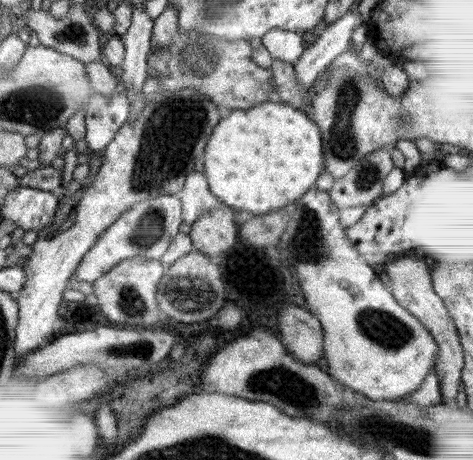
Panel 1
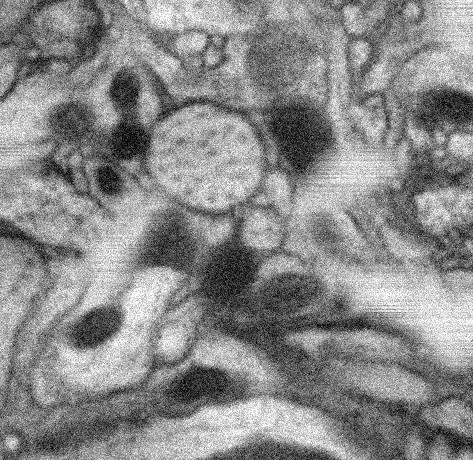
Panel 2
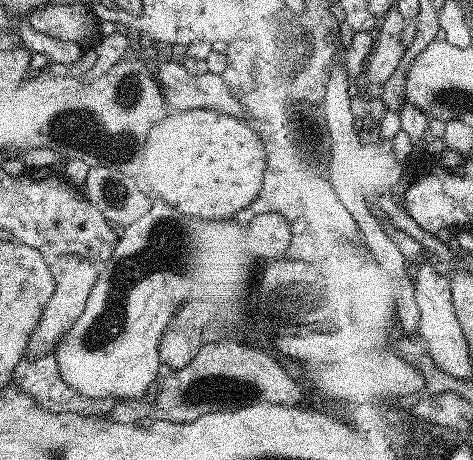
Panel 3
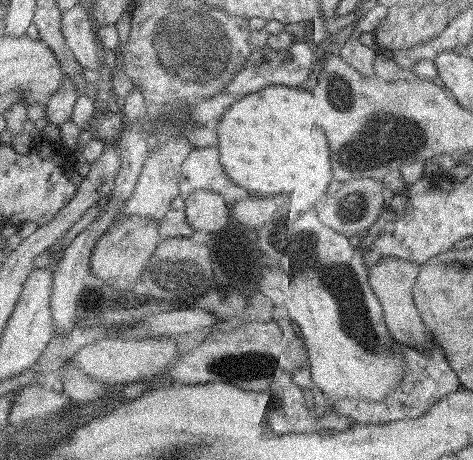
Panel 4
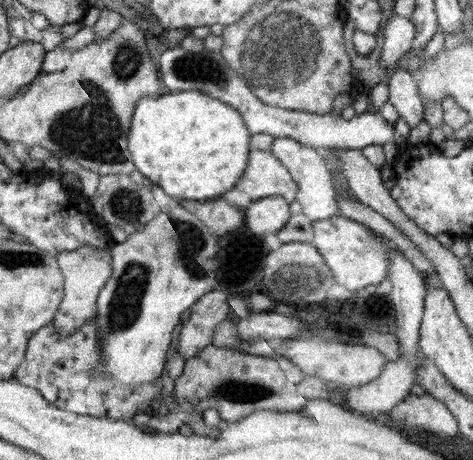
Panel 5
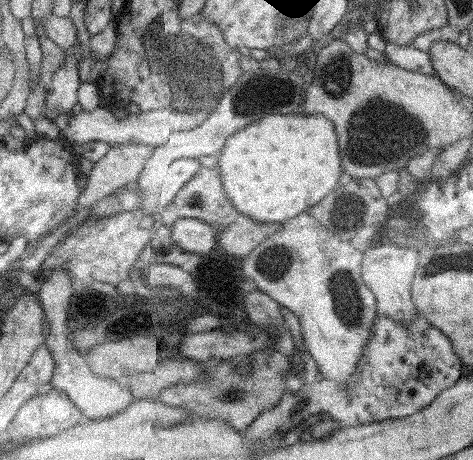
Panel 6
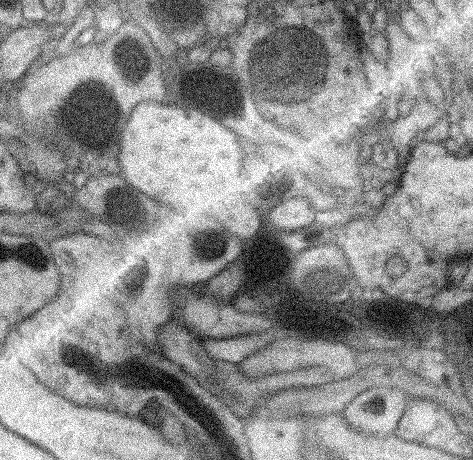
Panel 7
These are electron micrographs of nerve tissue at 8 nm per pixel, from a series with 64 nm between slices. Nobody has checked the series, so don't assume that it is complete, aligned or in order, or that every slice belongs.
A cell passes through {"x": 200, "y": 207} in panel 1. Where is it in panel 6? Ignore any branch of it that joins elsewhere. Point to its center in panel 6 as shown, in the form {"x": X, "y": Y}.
{"x": 202, "y": 198}

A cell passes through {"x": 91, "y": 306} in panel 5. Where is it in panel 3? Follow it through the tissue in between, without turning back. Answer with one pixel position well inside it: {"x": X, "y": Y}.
{"x": 74, "y": 276}

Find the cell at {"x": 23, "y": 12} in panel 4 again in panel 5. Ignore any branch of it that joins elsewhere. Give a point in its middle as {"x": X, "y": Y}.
{"x": 451, "y": 17}

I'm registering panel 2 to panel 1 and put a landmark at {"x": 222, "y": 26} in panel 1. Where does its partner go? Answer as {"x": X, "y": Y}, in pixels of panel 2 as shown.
{"x": 250, "y": 26}

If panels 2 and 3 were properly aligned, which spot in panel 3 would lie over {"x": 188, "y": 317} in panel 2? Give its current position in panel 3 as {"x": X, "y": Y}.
{"x": 190, "y": 324}

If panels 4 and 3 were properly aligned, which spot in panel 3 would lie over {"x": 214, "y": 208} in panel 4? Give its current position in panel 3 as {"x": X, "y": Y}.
{"x": 263, "y": 231}

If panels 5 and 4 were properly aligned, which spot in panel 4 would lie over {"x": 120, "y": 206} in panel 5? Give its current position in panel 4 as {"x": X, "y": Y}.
{"x": 355, "y": 212}

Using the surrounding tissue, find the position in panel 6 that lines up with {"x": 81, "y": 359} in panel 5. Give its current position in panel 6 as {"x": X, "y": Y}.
{"x": 396, "y": 362}

